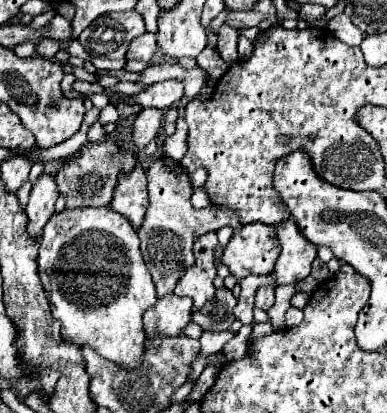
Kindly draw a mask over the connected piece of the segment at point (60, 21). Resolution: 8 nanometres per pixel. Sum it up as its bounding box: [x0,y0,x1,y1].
[38,16,72,40]

